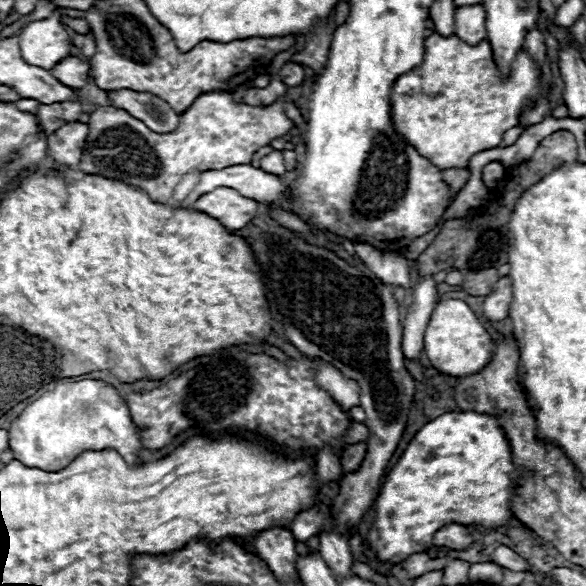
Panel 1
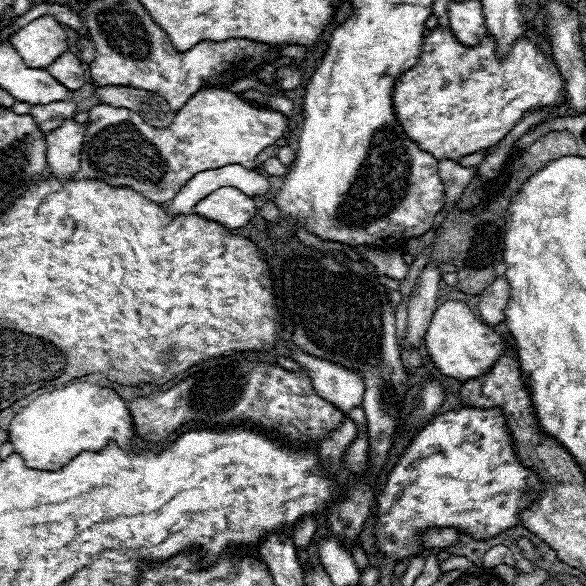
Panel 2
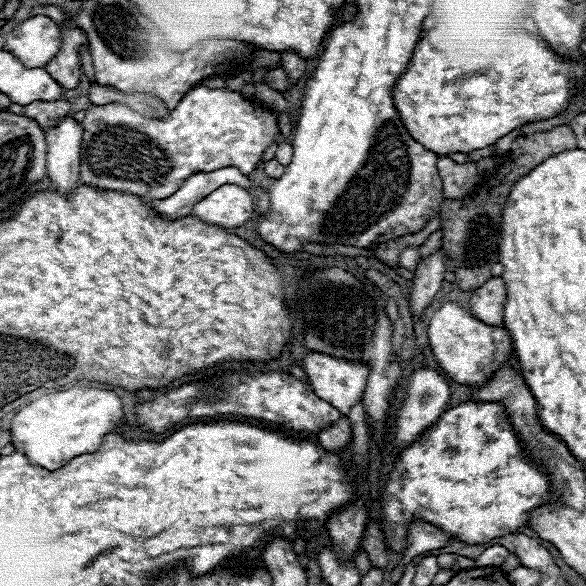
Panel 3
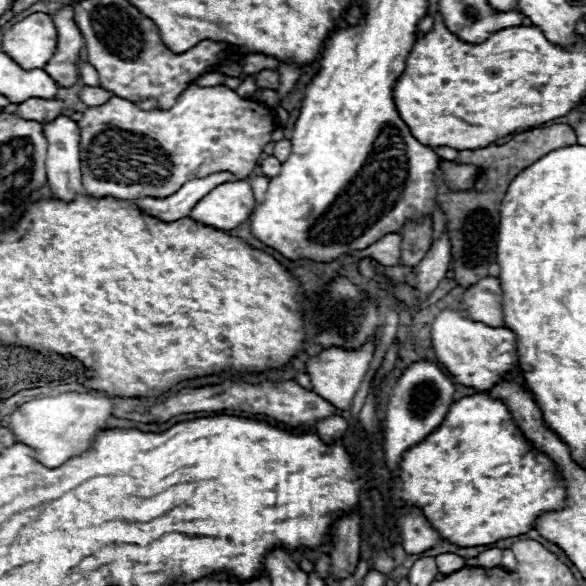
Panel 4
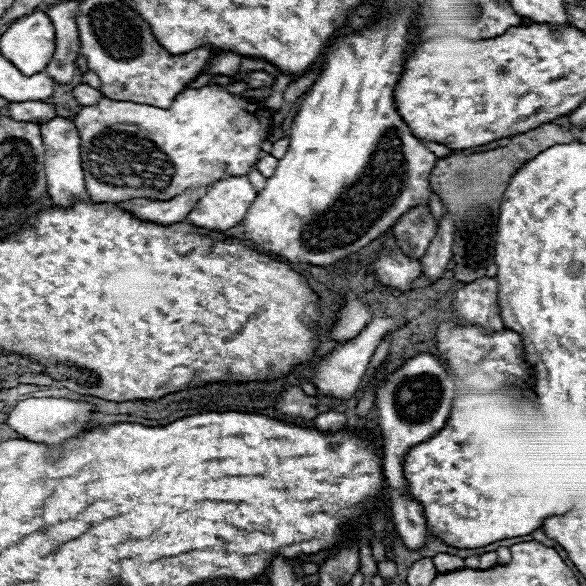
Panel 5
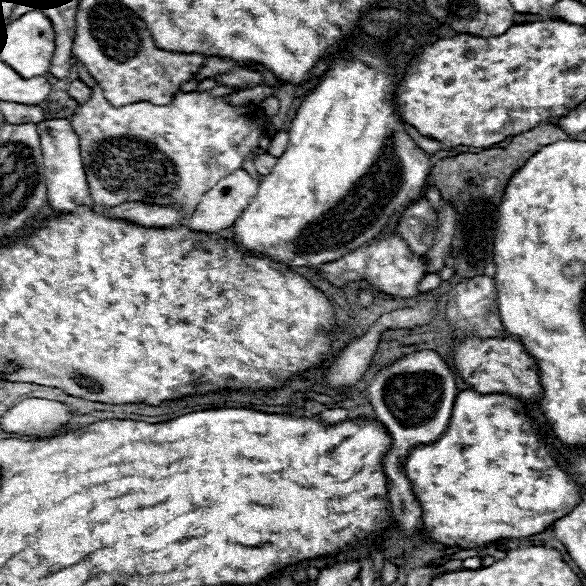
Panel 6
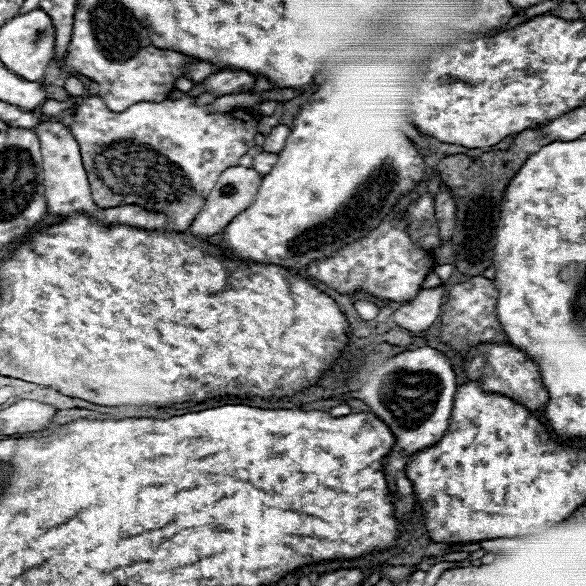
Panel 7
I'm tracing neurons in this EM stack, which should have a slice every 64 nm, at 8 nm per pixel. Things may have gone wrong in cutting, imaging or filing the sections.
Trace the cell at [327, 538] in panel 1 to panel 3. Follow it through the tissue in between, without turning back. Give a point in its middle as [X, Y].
[343, 577]

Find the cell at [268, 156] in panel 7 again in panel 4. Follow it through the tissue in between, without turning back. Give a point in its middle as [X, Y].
[271, 167]

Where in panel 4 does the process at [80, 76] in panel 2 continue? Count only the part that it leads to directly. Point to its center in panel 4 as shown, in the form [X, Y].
[64, 67]

